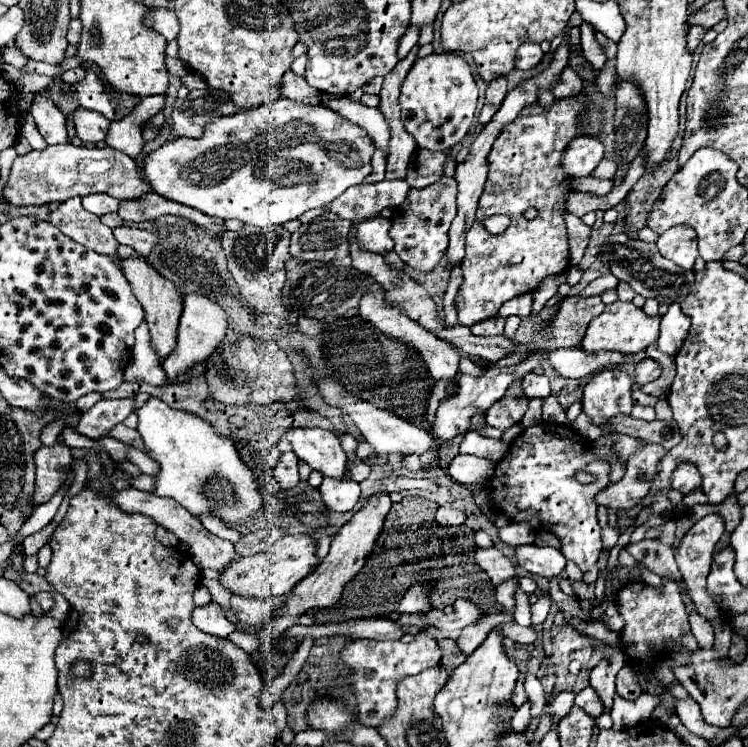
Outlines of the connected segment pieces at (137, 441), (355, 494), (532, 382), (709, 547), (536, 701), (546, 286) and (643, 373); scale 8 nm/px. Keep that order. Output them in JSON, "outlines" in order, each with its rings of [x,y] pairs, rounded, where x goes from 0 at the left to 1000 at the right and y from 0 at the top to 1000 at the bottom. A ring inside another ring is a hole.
{"outlines":[[[[166,566],[155,569],[155,572],[147,577],[147,585],[152,585],[152,588],[158,588],[158,590],[168,593],[168,596],[176,596],[176,598],[182,598],[182,601],[187,601],[187,604],[193,604],[193,606],[198,606],[198,604],[193,601],[193,593],[190,593],[187,580],[184,580],[182,574],[168,572]]],[[[436,639],[428,649],[430,668],[441,684],[471,684],[481,665],[481,649],[465,641],[441,641]]],[[[706,499],[698,505],[698,521],[701,521],[701,529],[706,534],[727,534],[735,529],[735,510],[730,502],[717,502],[717,499]]],[[[947,689],[941,695],[936,695],[933,700],[925,703],[925,708],[914,716],[912,722],[912,730],[909,735],[904,738],[904,754],[909,759],[909,767],[914,772],[914,780],[920,786],[920,794],[930,810],[930,818],[944,826],[952,839],[955,839],[955,850],[957,850],[957,871],[960,874],[973,874],[973,866],[976,866],[976,858],[979,858],[979,839],[965,829],[965,818],[960,815],[960,810],[955,807],[955,802],[947,797],[944,791],[944,772],[949,767],[949,754],[952,754],[952,740],[955,740],[955,732],[960,727],[960,722],[965,719],[968,714],[968,697],[963,689]]],[[[714,902],[703,904],[701,922],[703,922],[703,928],[706,928],[706,938],[711,941],[709,965],[706,965],[706,973],[709,973],[709,971],[711,971],[711,965],[725,954],[725,949],[727,949],[727,944],[730,944],[730,936],[727,936],[727,925],[725,925],[722,910]]],[[[757,365],[741,368],[741,371],[730,371],[725,376],[725,382],[711,392],[714,395],[714,406],[711,406],[711,422],[719,422],[725,416],[725,411],[730,408],[730,403],[743,392],[746,382],[757,376]]],[[[864,478],[864,481],[858,481],[858,483],[850,486],[850,502],[848,502],[850,505],[850,515],[858,518],[858,515],[880,507],[882,499],[885,499],[885,491],[874,481]]]]}

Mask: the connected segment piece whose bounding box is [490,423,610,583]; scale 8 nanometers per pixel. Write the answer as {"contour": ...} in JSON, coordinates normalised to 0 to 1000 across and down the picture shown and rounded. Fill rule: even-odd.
{"contour":[[[719,566],[693,582],[671,617],[663,620],[655,641],[655,665],[684,700],[706,700],[714,708],[741,714],[751,727],[751,743],[765,748],[781,767],[781,780],[799,772],[799,743],[805,735],[802,703],[797,695],[797,660],[816,649],[816,620],[791,609],[762,569]],[[773,631],[799,636],[797,647],[778,649],[767,641]]]}

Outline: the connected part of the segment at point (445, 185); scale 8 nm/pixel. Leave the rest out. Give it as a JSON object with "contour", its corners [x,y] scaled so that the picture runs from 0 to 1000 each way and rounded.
{"contour":[[[591,237],[588,242],[567,250],[548,253],[545,266],[527,280],[524,288],[524,320],[527,336],[543,352],[543,357],[575,365],[591,347],[599,331],[599,307],[610,290],[610,242],[604,237]]]}

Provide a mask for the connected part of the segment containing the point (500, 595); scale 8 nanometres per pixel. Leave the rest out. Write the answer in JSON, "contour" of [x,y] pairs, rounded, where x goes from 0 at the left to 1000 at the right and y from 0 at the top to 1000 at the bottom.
{"contour":[[[682,775],[682,778],[674,778],[663,786],[663,802],[666,807],[674,813],[674,818],[679,821],[687,821],[687,794],[690,794],[690,775]]]}

